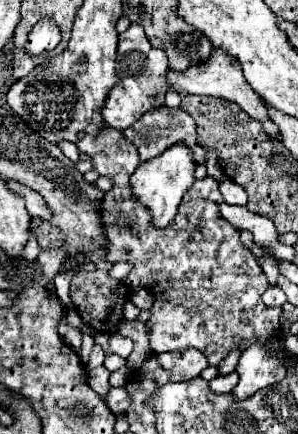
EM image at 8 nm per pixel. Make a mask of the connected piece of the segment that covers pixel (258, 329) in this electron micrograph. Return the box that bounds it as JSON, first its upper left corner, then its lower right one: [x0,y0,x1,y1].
[76,127,282,365]

